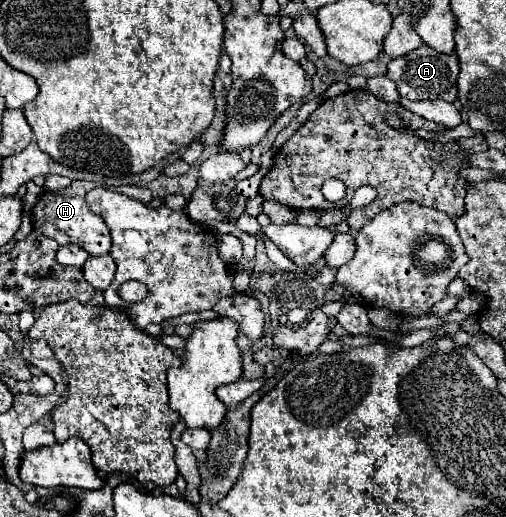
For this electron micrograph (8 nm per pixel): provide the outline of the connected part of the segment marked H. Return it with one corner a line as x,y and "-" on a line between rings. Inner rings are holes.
74,181
70,187
60,189
60,191
44,191
40,201
32,209
32,227
34,231
52,237
58,241
58,245
80,245
84,251
90,255
106,255
110,251
110,231
106,223
102,221
100,215
92,213
86,205
86,193
101,184
95,184
90,181

